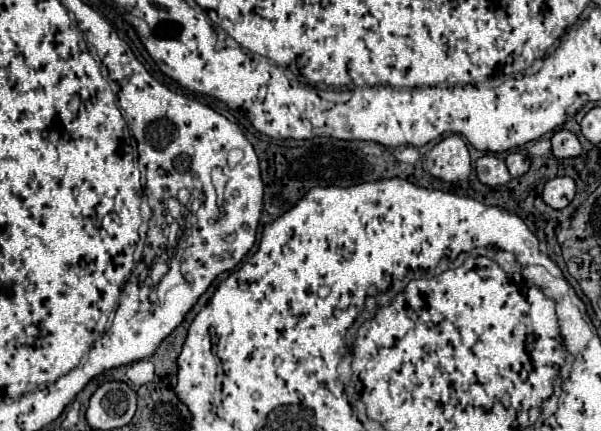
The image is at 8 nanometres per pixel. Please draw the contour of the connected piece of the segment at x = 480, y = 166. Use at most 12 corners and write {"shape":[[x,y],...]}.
{"shape":[[491,154],[475,162],[477,178],[487,186],[511,180],[505,162]]}

